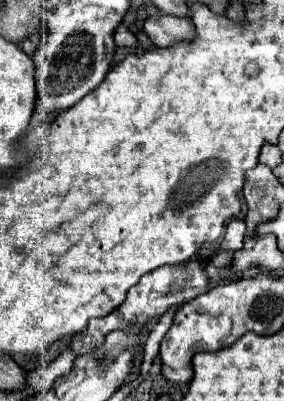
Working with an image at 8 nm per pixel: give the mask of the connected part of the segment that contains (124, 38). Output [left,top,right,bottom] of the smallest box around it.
[116,26,138,46]

